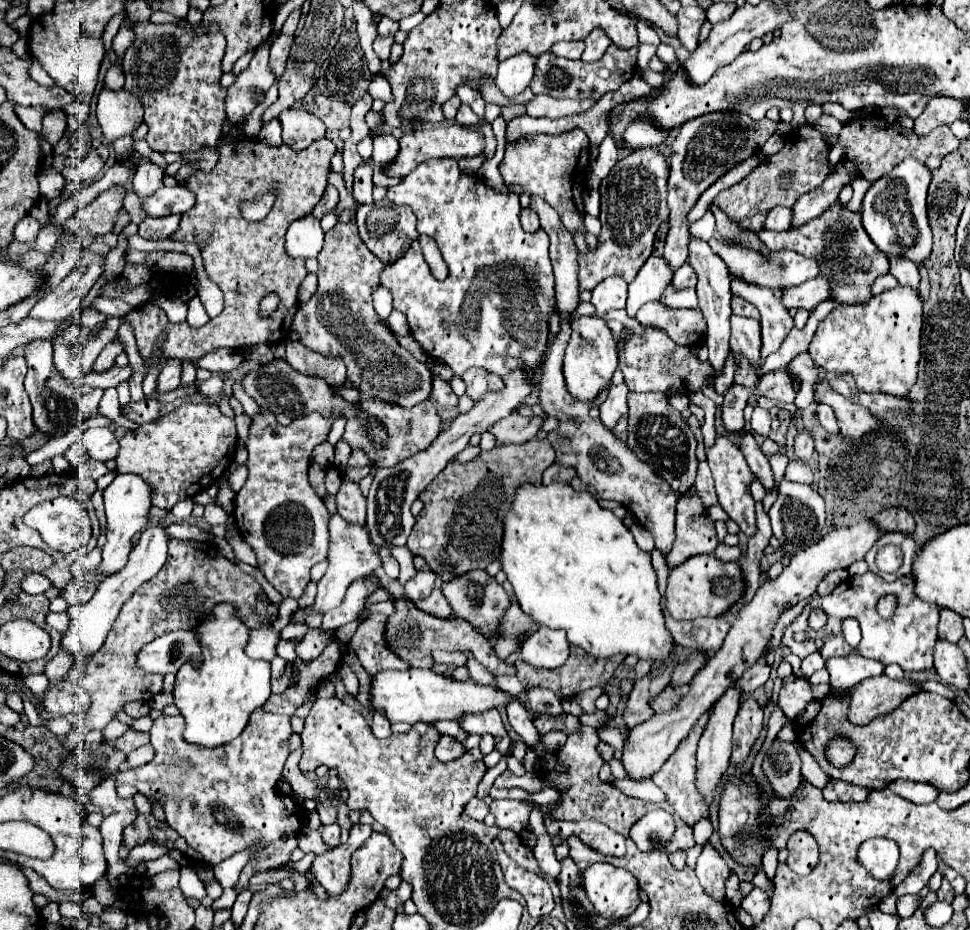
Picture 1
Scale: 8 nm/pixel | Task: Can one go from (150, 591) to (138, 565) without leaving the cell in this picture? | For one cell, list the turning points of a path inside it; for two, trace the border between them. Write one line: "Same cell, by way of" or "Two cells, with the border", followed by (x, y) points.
Two cells, with the border (119, 616), (123, 604), (146, 581), (152, 580), (153, 576), (156, 576), (165, 565), (170, 541)

